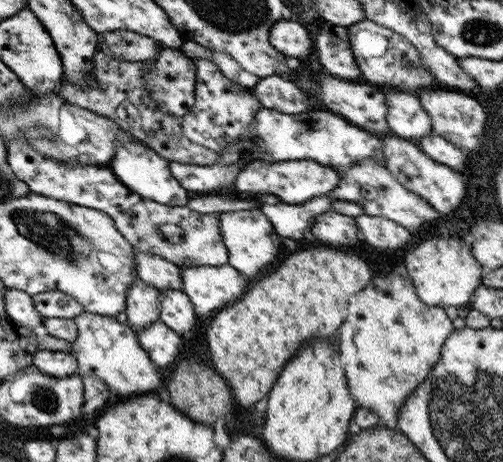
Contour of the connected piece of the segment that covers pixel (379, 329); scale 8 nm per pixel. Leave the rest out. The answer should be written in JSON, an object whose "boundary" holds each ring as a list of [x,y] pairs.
{"boundary":[[[389,273],[383,278],[371,278],[371,281],[347,301],[347,318],[337,330],[337,348],[343,374],[355,404],[375,413],[377,422],[387,428],[395,428],[397,412],[405,398],[430,372],[430,368],[439,358],[440,346],[444,338],[453,330],[451,320],[440,306],[427,306],[417,298],[414,286],[407,276]]]}

